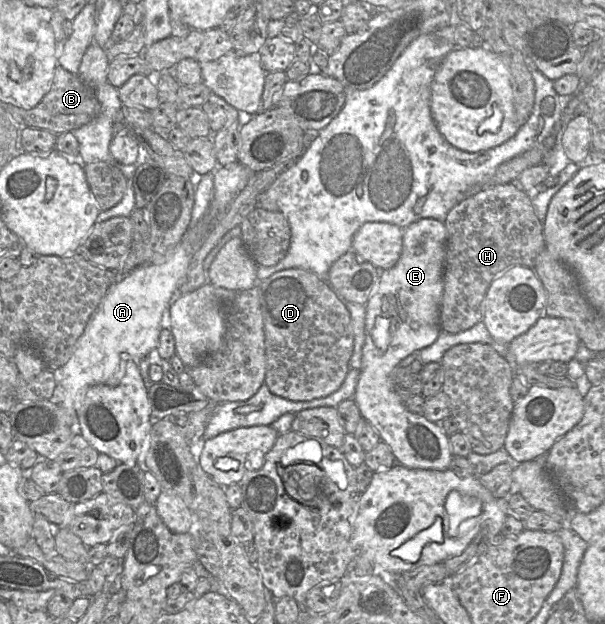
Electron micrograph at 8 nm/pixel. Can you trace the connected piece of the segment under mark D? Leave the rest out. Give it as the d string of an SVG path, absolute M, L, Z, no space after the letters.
M302 268L283 269L259 281L259 300L265 334L266 373L269 390L291 401L311 401L330 395L344 381L353 353L352 320L345 301L328 282Z

